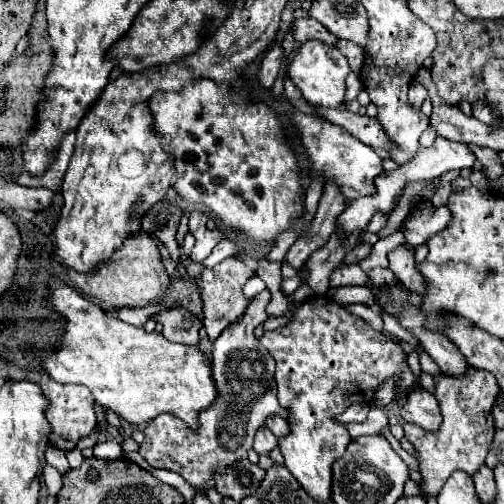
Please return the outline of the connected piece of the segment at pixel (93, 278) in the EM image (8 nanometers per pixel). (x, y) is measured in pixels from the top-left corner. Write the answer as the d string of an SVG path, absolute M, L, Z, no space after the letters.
M138 232L136 236L128 238L108 262L102 262L100 268L92 270L92 274L80 274L74 270L68 270L68 278L74 288L78 288L84 294L90 294L108 306L114 308L138 308L138 306L148 306L148 304L158 304L162 302L164 290L170 286L170 276L160 260L160 252L156 246L156 240L150 234Z

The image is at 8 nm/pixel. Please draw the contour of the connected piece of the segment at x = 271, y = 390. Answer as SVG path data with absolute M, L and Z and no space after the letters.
M270 290L256 294L250 300L242 320L228 326L228 330L224 330L214 342L212 380L216 382L218 396L214 406L208 406L208 410L200 412L200 430L188 430L188 424L180 418L174 418L172 414L160 414L144 428L144 442L140 444L138 452L148 464L172 470L180 474L190 486L200 488L204 482L214 478L216 472L224 472L228 464L246 458L246 452L254 442L254 432L270 414L286 414L276 398L274 360L254 336L254 328L270 318L266 314L268 302Z

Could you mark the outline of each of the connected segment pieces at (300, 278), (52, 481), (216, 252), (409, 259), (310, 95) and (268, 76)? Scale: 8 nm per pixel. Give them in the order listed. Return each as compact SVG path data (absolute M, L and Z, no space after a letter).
M302 266L302 268L296 272L296 276L292 276L292 278L284 278L284 280L282 280L282 294L284 294L284 296L294 294L296 288L304 282L306 274L308 274L308 270L306 270L306 266Z
M44 466L42 478L44 478L44 484L46 484L48 492L52 496L56 496L60 492L60 486L62 486L62 474L56 468L52 468L52 466Z
M222 240L202 264L204 264L204 266L216 266L216 264L222 262L224 258L228 258L228 256L232 256L232 254L238 254L238 252L240 252L238 242L234 242L234 240Z
M400 244L396 250L388 252L388 262L390 262L390 270L396 274L400 284L404 284L408 290L414 290L420 296L426 294L428 284L424 282L424 276L418 270L414 252L406 248L406 244Z
M308 40L298 46L296 56L292 58L288 66L288 78L294 82L294 86L302 92L302 96L314 104L314 106L326 106L326 108L338 108L344 102L344 92L346 92L346 76L350 72L346 56L336 48L328 46L324 42Z
M274 46L262 60L260 64L260 72L258 72L258 82L262 88L270 90L276 76L278 76L278 70L280 70L280 64L282 64L282 48L280 46Z

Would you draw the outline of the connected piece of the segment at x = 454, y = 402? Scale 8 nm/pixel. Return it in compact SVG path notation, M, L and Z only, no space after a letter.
M468 368L468 374L462 374L460 378L440 374L434 378L436 382L436 400L440 404L442 412L442 424L436 432L420 430L416 424L404 424L406 440L414 446L420 468L420 496L430 500L440 494L440 488L448 480L448 476L454 470L464 470L468 474L474 474L482 464L490 450L492 436L494 436L494 418L492 418L492 406L496 402L496 396L500 392L500 386L494 378L494 374L488 374L486 370Z

